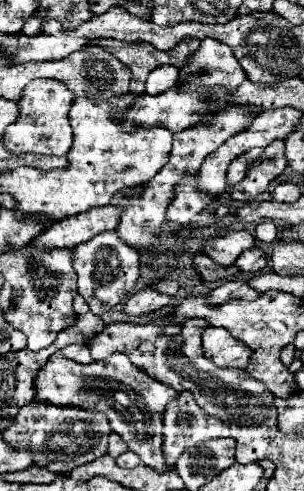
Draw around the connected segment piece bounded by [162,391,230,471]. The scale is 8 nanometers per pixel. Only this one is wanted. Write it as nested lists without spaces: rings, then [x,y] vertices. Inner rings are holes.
[[[183,391],[166,407],[166,421],[164,421],[164,441],[162,451],[166,457],[166,469],[174,469],[176,459],[190,447],[206,441],[206,439],[218,439],[218,437],[230,437],[230,429],[226,421],[218,421],[216,417],[210,417],[204,413],[202,407],[194,401],[192,393]],[[180,397],[190,399],[190,409],[184,409],[182,405],[176,405]]]

